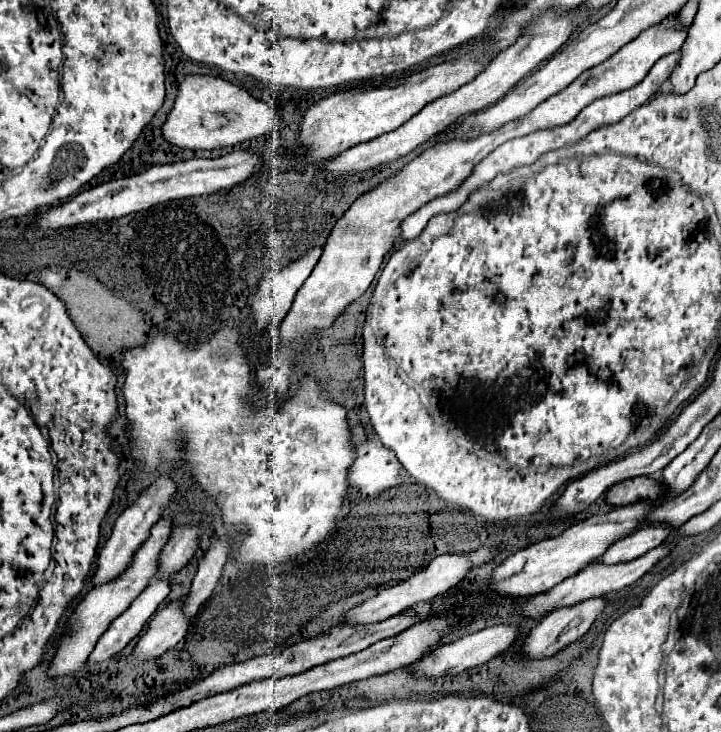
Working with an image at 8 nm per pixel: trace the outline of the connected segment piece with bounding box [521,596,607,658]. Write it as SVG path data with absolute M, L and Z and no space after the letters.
M603 596L599 598L589 598L589 600L583 600L583 602L577 602L575 606L565 606L565 608L559 608L559 610L553 610L551 614L547 614L531 632L529 636L525 638L523 646L521 646L521 652L529 658L545 658L545 656L553 656L555 652L559 652L561 648L565 648L569 642L581 638L593 624L593 620L603 612L607 600Z

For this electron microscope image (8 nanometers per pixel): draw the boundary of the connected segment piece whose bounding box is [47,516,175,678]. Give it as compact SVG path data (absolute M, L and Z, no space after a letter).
M163 516L153 528L151 528L151 536L147 538L147 542L143 542L143 546L137 548L131 564L127 566L125 574L119 574L117 578L113 578L111 582L105 582L97 588L93 588L83 602L77 606L73 618L69 620L69 630L67 636L59 640L59 650L53 656L53 666L49 668L49 676L57 678L57 676L65 676L65 674L73 674L77 670L83 668L85 660L89 658L89 654L93 652L97 640L101 638L101 634L109 628L109 624L123 614L129 604L145 590L145 586L155 578L155 558L159 558L159 550L163 550L163 546L169 542L169 536L175 528L175 518L173 516Z

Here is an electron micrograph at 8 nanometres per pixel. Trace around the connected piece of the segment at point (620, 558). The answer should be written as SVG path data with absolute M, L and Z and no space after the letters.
M647 524L641 526L639 530L635 530L631 534L631 538L623 538L619 542L615 542L601 558L597 558L597 562L629 562L635 560L639 556L643 556L647 550L659 546L665 542L665 538L671 534L671 526L669 524Z

